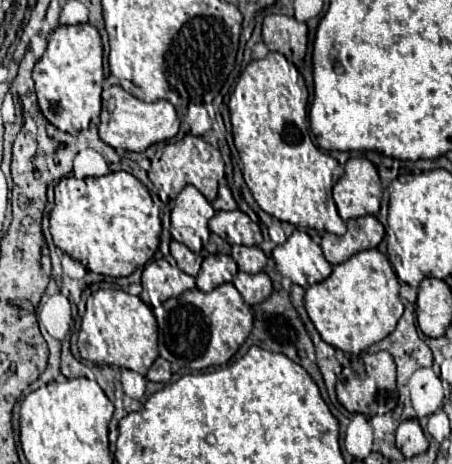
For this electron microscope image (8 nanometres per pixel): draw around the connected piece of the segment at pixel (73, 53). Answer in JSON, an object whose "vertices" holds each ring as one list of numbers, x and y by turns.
{"vertices":[[92,24,58,26,48,36,48,48,44,56,36,62,32,78,36,84,38,106,46,120,58,130,76,134,88,128,88,124,100,116,102,110,102,40]]}

